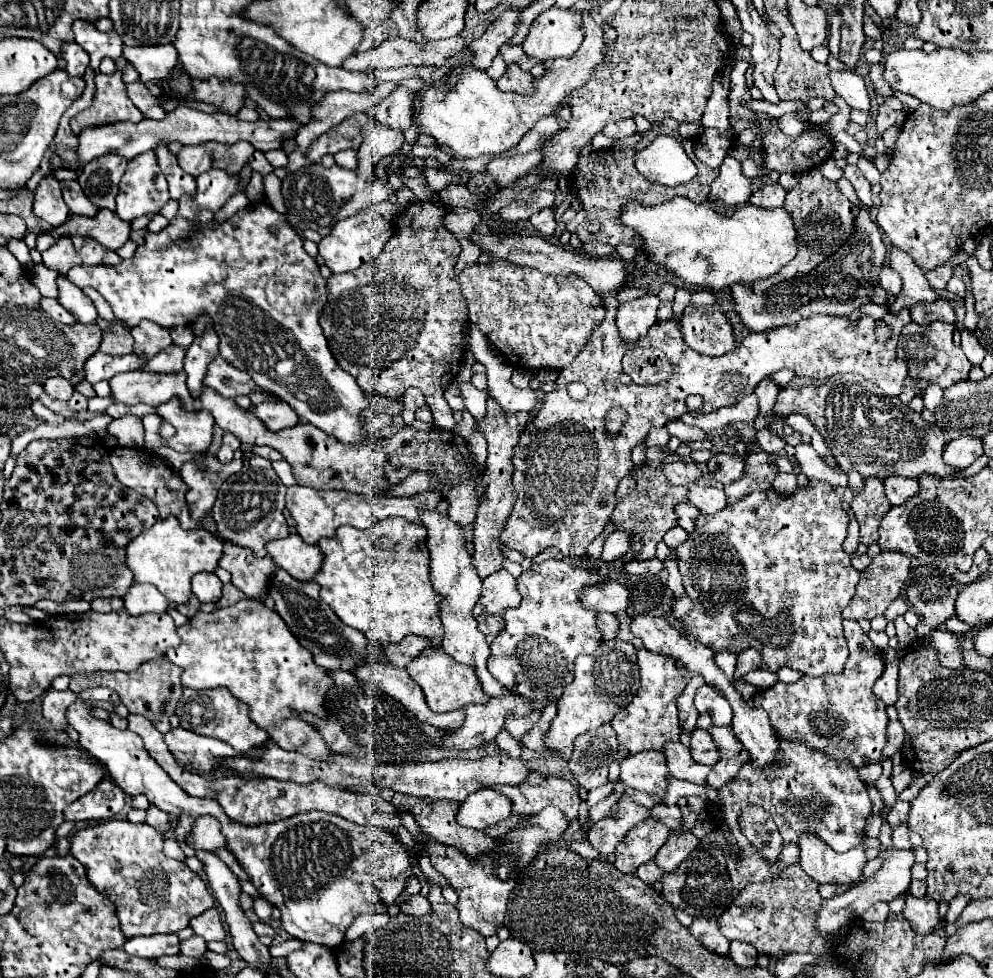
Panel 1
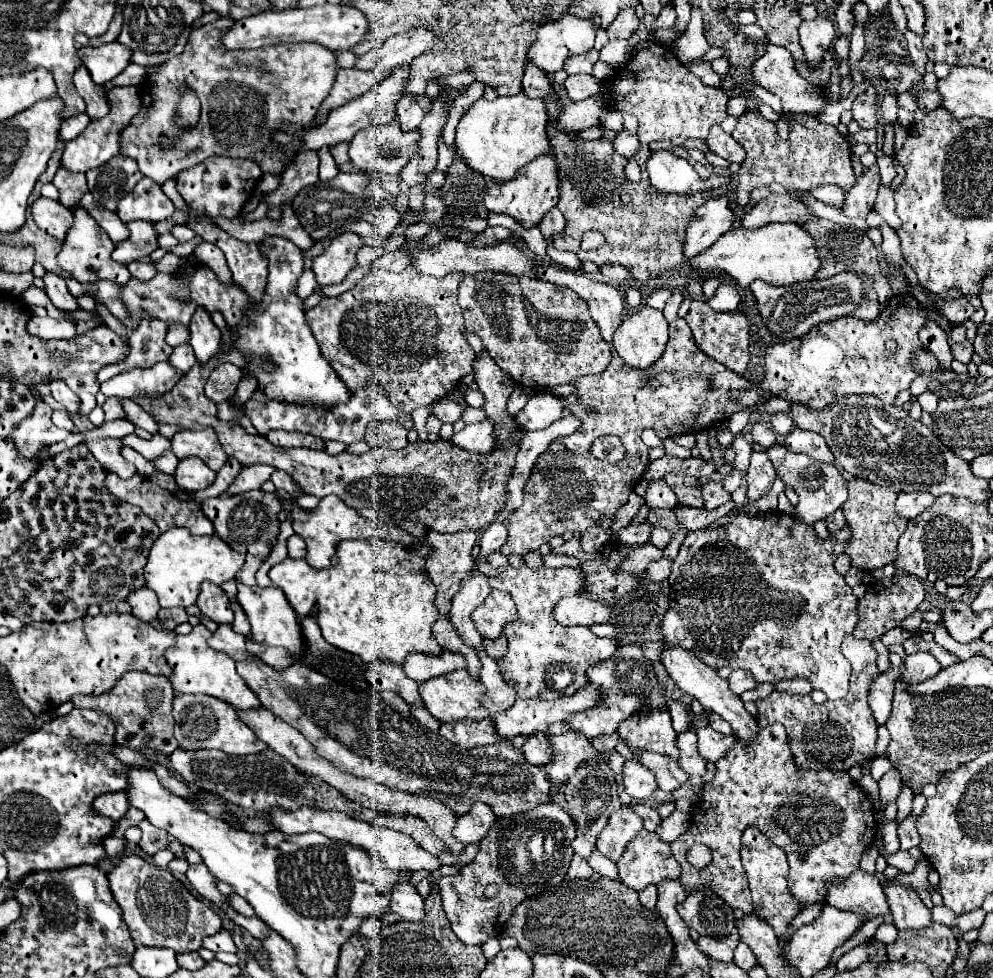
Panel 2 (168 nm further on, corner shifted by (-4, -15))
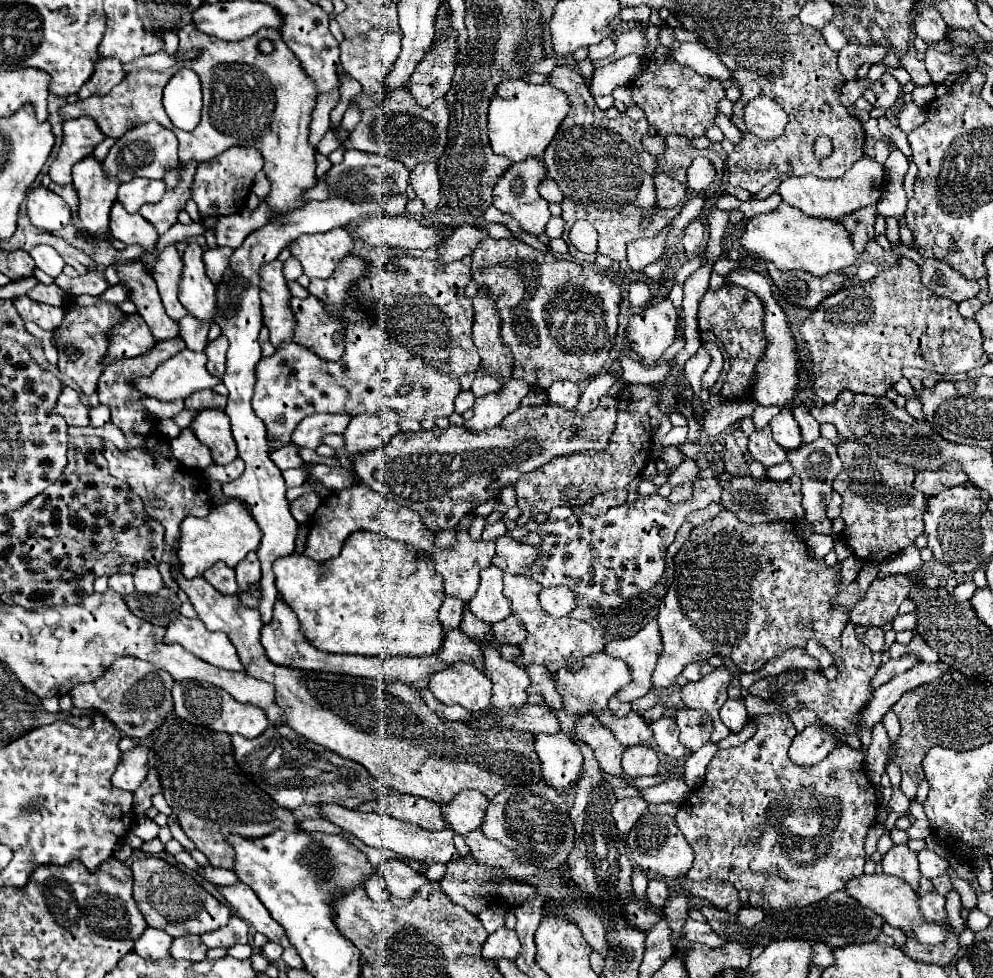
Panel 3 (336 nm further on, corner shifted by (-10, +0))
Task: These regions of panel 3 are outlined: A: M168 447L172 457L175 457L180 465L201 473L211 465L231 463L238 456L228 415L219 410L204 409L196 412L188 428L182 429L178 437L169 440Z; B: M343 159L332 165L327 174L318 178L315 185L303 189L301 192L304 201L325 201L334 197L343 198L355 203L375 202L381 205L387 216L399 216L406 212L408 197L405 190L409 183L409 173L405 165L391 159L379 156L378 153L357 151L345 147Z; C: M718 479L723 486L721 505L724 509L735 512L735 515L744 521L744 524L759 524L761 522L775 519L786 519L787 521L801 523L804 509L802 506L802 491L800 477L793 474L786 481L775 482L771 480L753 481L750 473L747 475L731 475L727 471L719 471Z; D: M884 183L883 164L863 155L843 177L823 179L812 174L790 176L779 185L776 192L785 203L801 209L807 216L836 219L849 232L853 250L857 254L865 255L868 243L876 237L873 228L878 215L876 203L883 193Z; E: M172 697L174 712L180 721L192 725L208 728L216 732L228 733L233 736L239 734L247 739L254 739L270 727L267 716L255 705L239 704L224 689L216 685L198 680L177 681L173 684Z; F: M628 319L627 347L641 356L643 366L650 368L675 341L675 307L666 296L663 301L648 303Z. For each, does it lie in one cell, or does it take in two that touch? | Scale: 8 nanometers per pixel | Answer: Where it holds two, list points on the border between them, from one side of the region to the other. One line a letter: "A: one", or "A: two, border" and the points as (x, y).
A: two, border (188, 427), (210, 450), (215, 463)
B: one
C: one
D: two, border (875, 205), (871, 204), (858, 208), (836, 219)
E: one
F: one

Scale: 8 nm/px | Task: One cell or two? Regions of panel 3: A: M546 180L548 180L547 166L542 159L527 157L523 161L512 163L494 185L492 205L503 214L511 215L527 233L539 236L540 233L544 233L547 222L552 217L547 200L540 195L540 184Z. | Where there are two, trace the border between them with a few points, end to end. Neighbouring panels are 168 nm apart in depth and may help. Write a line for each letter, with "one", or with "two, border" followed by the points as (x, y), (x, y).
A: one

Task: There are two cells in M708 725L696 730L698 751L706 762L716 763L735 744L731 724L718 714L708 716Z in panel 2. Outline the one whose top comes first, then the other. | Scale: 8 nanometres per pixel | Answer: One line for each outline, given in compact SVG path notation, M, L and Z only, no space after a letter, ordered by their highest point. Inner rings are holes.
M711 713L708 716L708 726L716 730L721 734L733 735L733 730L731 729L731 724L721 718L718 714Z
M706 725L696 730L698 751L706 762L716 763L735 744L735 735L726 735Z

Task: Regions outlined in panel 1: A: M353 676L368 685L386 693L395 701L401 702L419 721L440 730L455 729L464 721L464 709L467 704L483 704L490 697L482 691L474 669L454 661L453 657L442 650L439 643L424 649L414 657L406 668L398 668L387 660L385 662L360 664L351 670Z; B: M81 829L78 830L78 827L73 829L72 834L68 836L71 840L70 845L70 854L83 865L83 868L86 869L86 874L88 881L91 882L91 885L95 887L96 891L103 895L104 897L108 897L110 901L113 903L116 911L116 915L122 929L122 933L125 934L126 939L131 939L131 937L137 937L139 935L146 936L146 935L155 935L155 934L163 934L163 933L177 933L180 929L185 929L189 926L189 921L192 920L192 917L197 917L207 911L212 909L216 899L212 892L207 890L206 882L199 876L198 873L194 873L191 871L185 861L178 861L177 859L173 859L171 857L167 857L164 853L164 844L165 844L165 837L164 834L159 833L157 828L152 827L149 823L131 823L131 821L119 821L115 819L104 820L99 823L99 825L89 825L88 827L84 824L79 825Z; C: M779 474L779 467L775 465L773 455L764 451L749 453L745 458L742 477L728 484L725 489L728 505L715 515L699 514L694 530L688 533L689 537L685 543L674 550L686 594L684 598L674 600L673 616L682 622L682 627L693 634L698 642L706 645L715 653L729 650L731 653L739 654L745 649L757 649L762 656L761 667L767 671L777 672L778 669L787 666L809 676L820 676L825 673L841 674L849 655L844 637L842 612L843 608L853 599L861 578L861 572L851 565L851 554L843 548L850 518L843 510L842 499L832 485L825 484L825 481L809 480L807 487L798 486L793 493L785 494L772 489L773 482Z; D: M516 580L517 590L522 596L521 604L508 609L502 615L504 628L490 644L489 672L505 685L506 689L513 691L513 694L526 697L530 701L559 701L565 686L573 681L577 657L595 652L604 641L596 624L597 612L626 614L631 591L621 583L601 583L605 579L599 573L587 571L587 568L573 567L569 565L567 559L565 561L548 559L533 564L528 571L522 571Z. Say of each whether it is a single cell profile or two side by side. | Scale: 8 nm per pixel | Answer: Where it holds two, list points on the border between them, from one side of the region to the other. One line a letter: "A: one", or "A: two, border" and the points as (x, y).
A: two, border (406, 668), (410, 678), (421, 689), (426, 704), (434, 712), (446, 712), (462, 708)
B: one
C: two, border (771, 488), (762, 491), (754, 490), (743, 496), (736, 503), (728, 505)
D: two, border (601, 583), (590, 585), (581, 594), (581, 603), (586, 608), (596, 612)

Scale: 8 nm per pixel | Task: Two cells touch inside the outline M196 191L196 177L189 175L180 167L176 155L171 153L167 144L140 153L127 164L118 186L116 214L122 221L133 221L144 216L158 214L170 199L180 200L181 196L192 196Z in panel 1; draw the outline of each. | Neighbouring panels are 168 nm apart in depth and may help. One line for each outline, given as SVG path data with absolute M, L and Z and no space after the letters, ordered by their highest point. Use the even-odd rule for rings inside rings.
M158 144L152 152L167 181L170 199L180 200L181 196L192 196L196 191L196 177L180 167L176 155L171 153L167 144Z
M152 150L145 151L145 153L140 153L140 155L131 159L118 186L115 210L117 216L122 221L130 222L144 216L155 215L169 201L168 184L159 164L157 164L155 153Z

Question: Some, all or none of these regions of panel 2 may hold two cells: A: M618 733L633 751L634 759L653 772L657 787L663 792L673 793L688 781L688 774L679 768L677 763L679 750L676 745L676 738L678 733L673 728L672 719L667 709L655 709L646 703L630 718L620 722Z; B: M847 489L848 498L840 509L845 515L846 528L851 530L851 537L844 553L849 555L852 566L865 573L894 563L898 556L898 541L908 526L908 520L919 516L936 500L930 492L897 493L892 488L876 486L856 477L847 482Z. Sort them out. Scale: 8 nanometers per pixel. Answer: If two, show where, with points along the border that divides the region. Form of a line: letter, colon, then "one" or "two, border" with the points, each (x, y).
A: two, border (633, 751), (647, 750), (663, 753), (676, 759)
B: two, border (899, 493), (894, 504), (895, 510), (907, 521)

